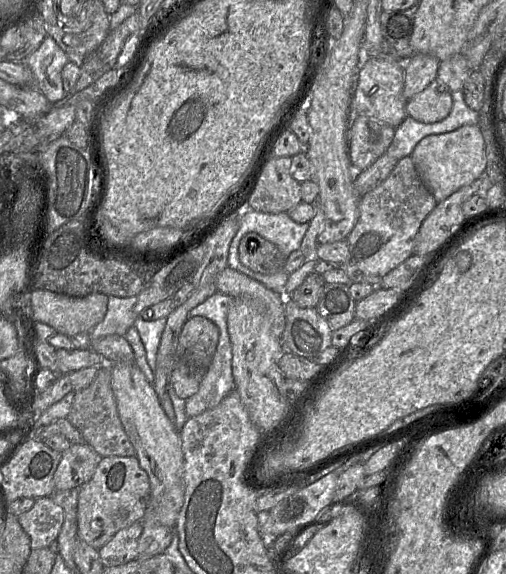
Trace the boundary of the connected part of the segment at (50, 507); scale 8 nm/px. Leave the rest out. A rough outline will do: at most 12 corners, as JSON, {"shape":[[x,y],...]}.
{"shape":[[40,497],[17,518],[31,550],[56,542],[64,511]]}

